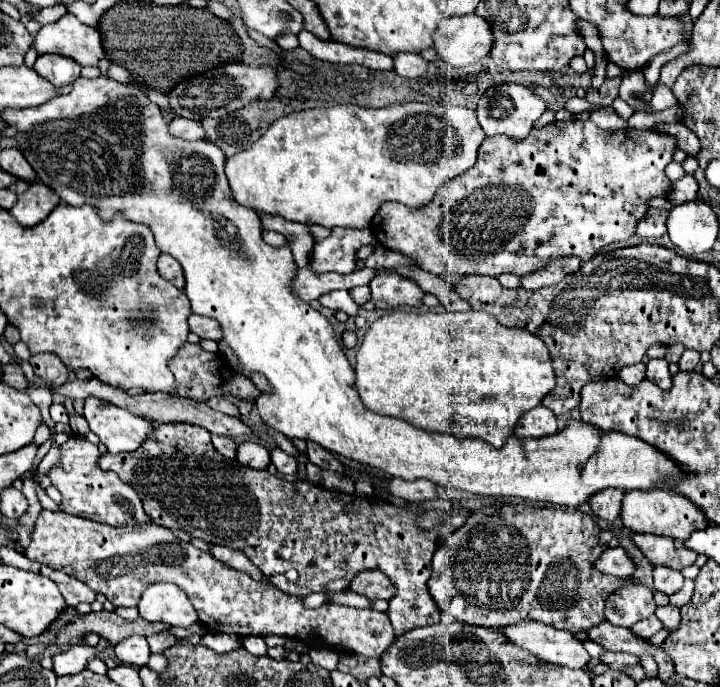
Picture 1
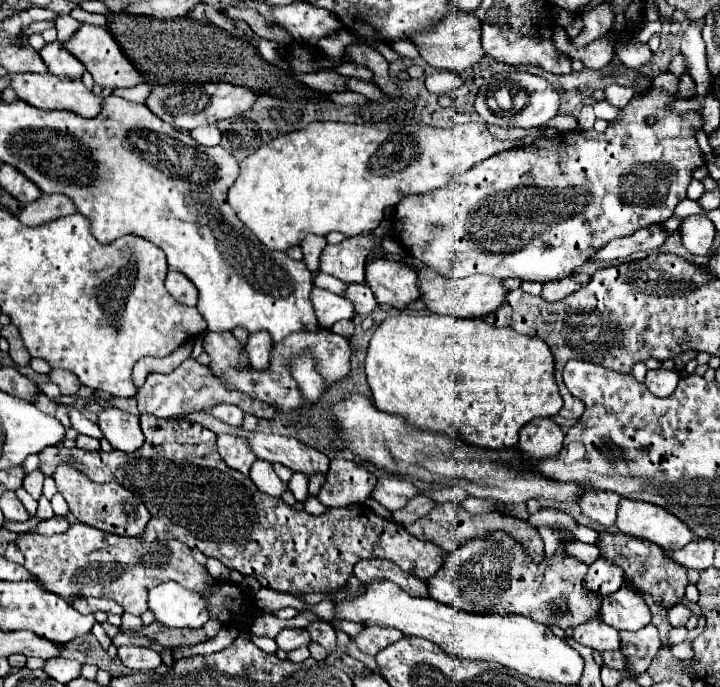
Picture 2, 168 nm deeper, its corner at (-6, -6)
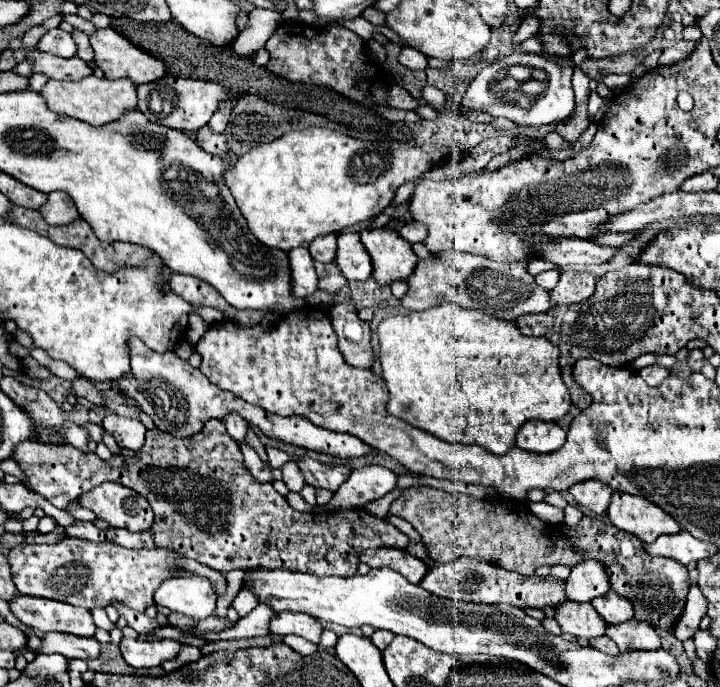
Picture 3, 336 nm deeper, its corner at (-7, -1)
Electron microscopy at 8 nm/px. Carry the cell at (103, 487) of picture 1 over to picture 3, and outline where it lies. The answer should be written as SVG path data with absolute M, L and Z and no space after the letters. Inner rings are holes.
M104 482L90 492L84 492L78 502L92 510L98 520L108 522L112 528L144 532L154 520L148 500L116 482Z

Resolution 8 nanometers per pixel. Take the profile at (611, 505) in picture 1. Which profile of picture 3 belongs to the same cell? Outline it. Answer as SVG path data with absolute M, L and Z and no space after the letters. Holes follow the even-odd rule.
M600 480L580 482L578 486L570 488L570 494L574 496L574 500L580 506L584 506L596 514L604 514L612 500L612 488Z

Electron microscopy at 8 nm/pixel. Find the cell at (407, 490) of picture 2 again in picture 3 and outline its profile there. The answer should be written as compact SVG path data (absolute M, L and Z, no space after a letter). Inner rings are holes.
M364 466L354 470L350 478L334 492L334 498L326 504L326 510L346 510L352 506L364 506L370 500L378 500L396 488L398 476L384 466Z

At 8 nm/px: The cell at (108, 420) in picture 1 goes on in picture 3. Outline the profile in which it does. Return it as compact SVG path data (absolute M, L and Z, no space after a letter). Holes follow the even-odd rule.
M108 414L102 422L104 430L110 432L118 446L128 448L128 450L140 450L144 446L144 436L146 436L146 428L140 420L136 418L124 418L118 414Z

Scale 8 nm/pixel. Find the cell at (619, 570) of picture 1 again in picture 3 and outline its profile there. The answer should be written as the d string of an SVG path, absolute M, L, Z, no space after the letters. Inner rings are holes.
M584 560L576 564L566 578L566 594L574 602L590 602L592 598L606 594L610 590L610 580L606 566L600 560Z

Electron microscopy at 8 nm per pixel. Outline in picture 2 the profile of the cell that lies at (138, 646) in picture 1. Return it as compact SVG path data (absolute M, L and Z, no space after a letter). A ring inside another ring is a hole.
M119 647L119 659L129 669L157 669L161 665L161 655L147 647Z

